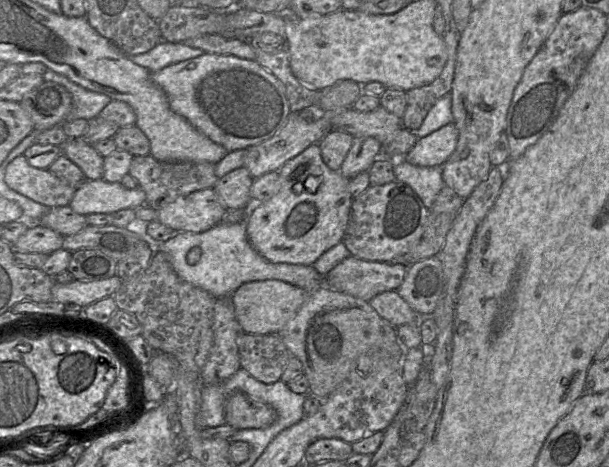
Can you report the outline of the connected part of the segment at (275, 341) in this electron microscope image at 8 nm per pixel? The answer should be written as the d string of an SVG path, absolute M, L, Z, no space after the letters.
M241 333L237 346L240 368L266 384L281 379L291 353L277 334Z

